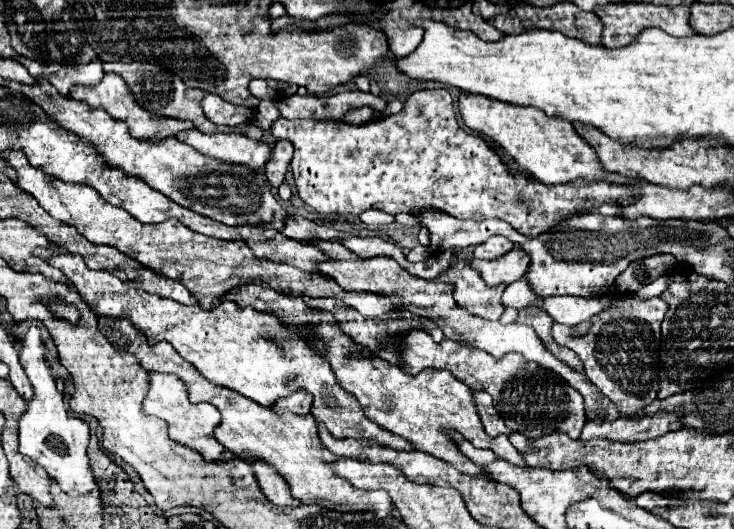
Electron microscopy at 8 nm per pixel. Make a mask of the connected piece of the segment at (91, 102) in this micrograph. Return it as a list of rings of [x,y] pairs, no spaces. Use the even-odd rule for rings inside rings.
[[[104,74],[102,82],[96,84],[96,86],[72,86],[70,96],[74,100],[86,102],[92,108],[104,108],[108,114],[112,114],[112,118],[126,122],[130,132],[134,134],[134,138],[148,138],[148,140],[154,140],[154,136],[166,138],[166,136],[176,136],[180,130],[192,128],[190,122],[176,120],[176,118],[166,118],[166,116],[158,116],[158,114],[150,114],[148,110],[138,106],[138,102],[136,102],[134,94],[130,92],[128,84],[120,76],[116,76],[116,74]]]

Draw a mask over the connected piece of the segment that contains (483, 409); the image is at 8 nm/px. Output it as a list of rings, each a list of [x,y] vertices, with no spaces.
[[[474,392],[474,404],[476,404],[476,412],[482,420],[482,426],[486,430],[488,436],[500,436],[504,434],[504,420],[498,416],[498,412],[494,410],[492,402],[490,402],[490,394],[488,392]]]

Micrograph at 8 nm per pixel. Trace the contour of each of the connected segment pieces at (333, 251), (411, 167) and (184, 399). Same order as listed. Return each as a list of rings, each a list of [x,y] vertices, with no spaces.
[[[314,238],[308,242],[316,248],[320,248],[328,256],[328,260],[320,264],[320,272],[334,278],[344,290],[400,296],[398,308],[408,308],[416,316],[424,316],[424,318],[434,320],[444,330],[444,338],[454,340],[464,346],[486,350],[494,358],[502,358],[508,352],[520,352],[520,354],[524,354],[524,358],[538,362],[540,366],[560,374],[572,388],[576,388],[584,396],[584,404],[586,404],[588,414],[604,410],[606,420],[614,420],[620,416],[616,406],[608,398],[604,398],[604,394],[600,394],[600,390],[596,386],[592,386],[592,382],[588,382],[584,378],[584,374],[576,374],[574,370],[568,370],[568,366],[564,366],[560,360],[556,360],[552,354],[548,354],[548,350],[544,348],[544,344],[540,342],[540,338],[536,336],[536,332],[530,326],[500,324],[500,322],[490,322],[490,320],[484,320],[478,316],[470,316],[464,310],[460,310],[460,306],[456,306],[456,302],[452,298],[452,284],[436,284],[432,280],[420,280],[420,278],[408,274],[406,270],[402,270],[398,266],[398,262],[394,262],[392,258],[360,258],[354,252],[346,250],[346,246],[342,246],[338,240],[330,242],[330,240],[316,240]]]
[[[446,88],[418,90],[410,94],[404,102],[400,114],[382,116],[360,126],[346,124],[342,120],[286,120],[280,118],[272,124],[274,140],[288,140],[294,144],[292,174],[296,182],[298,196],[320,214],[354,214],[376,208],[388,214],[420,214],[424,210],[438,210],[462,220],[488,220],[500,218],[508,222],[514,230],[524,236],[536,238],[550,228],[558,226],[562,220],[568,220],[576,214],[592,212],[600,204],[618,204],[628,206],[636,192],[632,186],[608,184],[604,180],[586,182],[578,178],[576,182],[566,182],[558,186],[544,186],[534,178],[528,178],[520,172],[508,170],[488,142],[476,134],[462,130],[456,122],[452,96]]]
[[[156,372],[156,374],[148,376],[148,382],[150,382],[150,388],[142,402],[142,410],[144,410],[144,414],[162,418],[168,424],[168,436],[174,442],[178,442],[190,450],[196,450],[208,462],[224,462],[224,460],[234,458],[234,454],[228,450],[222,450],[222,444],[214,438],[214,428],[220,424],[220,412],[216,410],[216,406],[190,404],[188,392],[184,390],[184,382],[180,382],[174,374],[158,374]]]

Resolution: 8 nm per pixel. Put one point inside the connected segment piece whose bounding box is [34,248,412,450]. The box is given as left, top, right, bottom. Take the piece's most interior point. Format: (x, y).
(239, 348)

